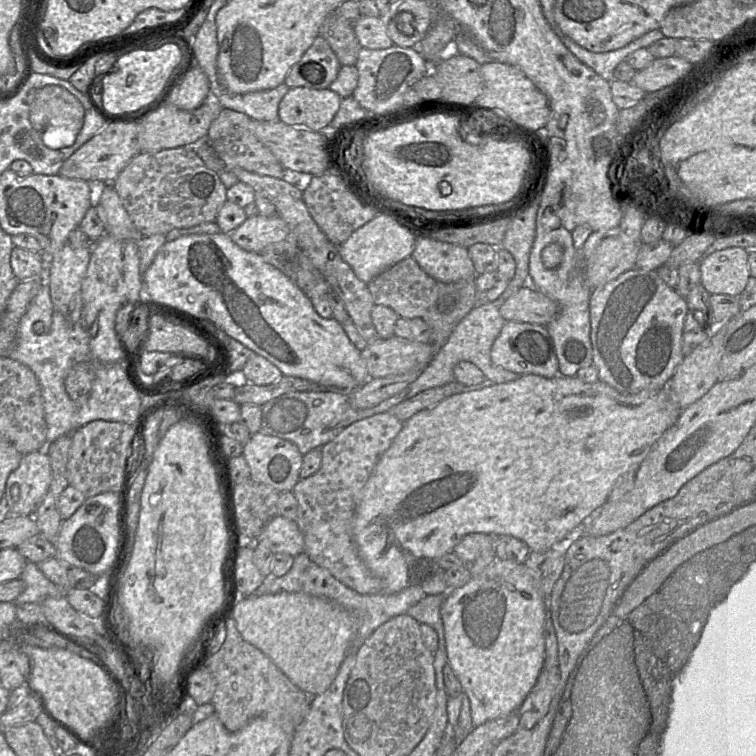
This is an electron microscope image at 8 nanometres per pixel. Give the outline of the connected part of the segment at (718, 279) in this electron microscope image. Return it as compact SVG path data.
M741 247L715 251L699 262L701 284L710 294L739 296L748 284L749 252Z

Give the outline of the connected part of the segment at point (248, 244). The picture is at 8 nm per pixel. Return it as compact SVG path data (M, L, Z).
M278 214L272 217L257 215L247 218L229 235L240 248L260 253L268 245L285 240L290 230Z

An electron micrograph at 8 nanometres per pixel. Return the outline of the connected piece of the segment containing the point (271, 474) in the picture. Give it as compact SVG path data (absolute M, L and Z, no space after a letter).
M257 432L243 447L243 457L250 468L250 478L275 488L279 492L292 491L300 480L303 455L298 447L285 439Z

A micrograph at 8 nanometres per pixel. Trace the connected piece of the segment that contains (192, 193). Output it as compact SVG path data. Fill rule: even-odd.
M195 146L163 149L157 152L140 152L113 181L130 219L143 236L166 235L173 229L190 228L202 223L215 222L219 210L227 201L227 188L219 173L209 169L196 152Z

